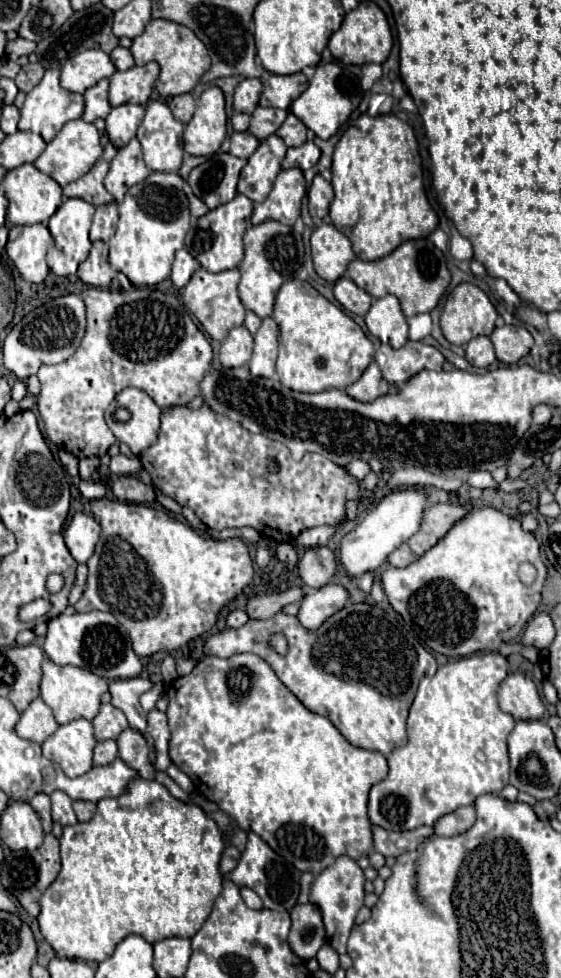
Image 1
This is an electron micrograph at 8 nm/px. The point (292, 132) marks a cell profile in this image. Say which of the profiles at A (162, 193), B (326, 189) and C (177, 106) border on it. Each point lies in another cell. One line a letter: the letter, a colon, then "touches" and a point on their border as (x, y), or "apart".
A: apart
B: apart
C: apart

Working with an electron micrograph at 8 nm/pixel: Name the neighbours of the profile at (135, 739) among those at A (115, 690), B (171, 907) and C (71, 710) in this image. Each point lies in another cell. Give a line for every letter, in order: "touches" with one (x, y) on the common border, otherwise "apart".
A: touches (136, 730)
B: touches (145, 778)
C: apart

